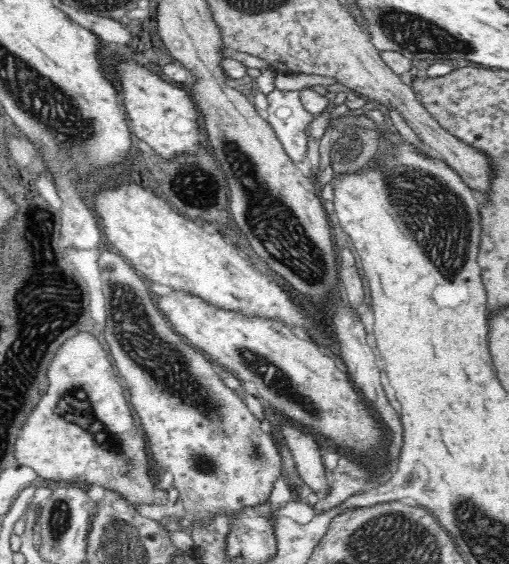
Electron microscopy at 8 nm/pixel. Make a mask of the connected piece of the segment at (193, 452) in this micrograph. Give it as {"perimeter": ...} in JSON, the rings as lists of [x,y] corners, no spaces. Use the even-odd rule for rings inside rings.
{"perimeter":[[[107,248],[101,249],[98,260],[99,268],[101,271],[102,279],[102,291],[105,297],[105,312],[107,324],[105,324],[105,340],[109,342],[111,346],[111,356],[117,364],[117,370],[119,370],[119,376],[123,378],[123,382],[127,384],[129,392],[131,392],[131,406],[133,406],[133,412],[139,416],[139,422],[145,430],[145,436],[147,436],[147,448],[149,448],[149,454],[151,454],[151,460],[155,464],[155,470],[157,470],[157,476],[163,478],[165,474],[171,474],[173,478],[173,488],[177,490],[176,502],[177,508],[183,509],[185,516],[179,516],[179,524],[183,524],[183,530],[185,533],[190,534],[193,532],[193,526],[201,526],[205,522],[213,522],[217,516],[226,516],[232,520],[237,514],[243,513],[249,508],[255,508],[255,506],[261,506],[265,502],[270,502],[271,494],[273,494],[273,488],[275,482],[282,476],[282,459],[278,451],[277,445],[273,442],[271,433],[263,432],[261,430],[261,422],[253,416],[253,412],[249,412],[249,408],[245,406],[245,402],[231,390],[223,384],[221,376],[217,374],[215,376],[216,364],[205,360],[199,352],[195,352],[193,348],[189,348],[189,344],[183,342],[183,338],[179,338],[175,332],[171,332],[170,322],[161,315],[158,308],[153,304],[153,301],[147,292],[150,292],[151,287],[147,283],[146,279],[140,274],[133,270],[132,266],[125,262],[124,259],[117,254],[117,252],[109,252]],[[169,380],[175,382],[175,390],[167,390],[169,388]]]}

